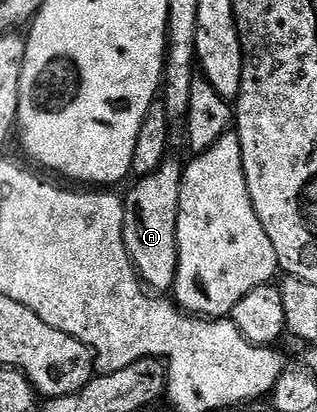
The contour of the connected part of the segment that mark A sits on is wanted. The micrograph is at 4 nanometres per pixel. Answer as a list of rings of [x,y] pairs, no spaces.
[[[166,159],[150,175],[139,178],[124,203],[124,242],[140,280],[152,291],[171,290],[178,271],[178,203],[184,170],[181,162]]]

